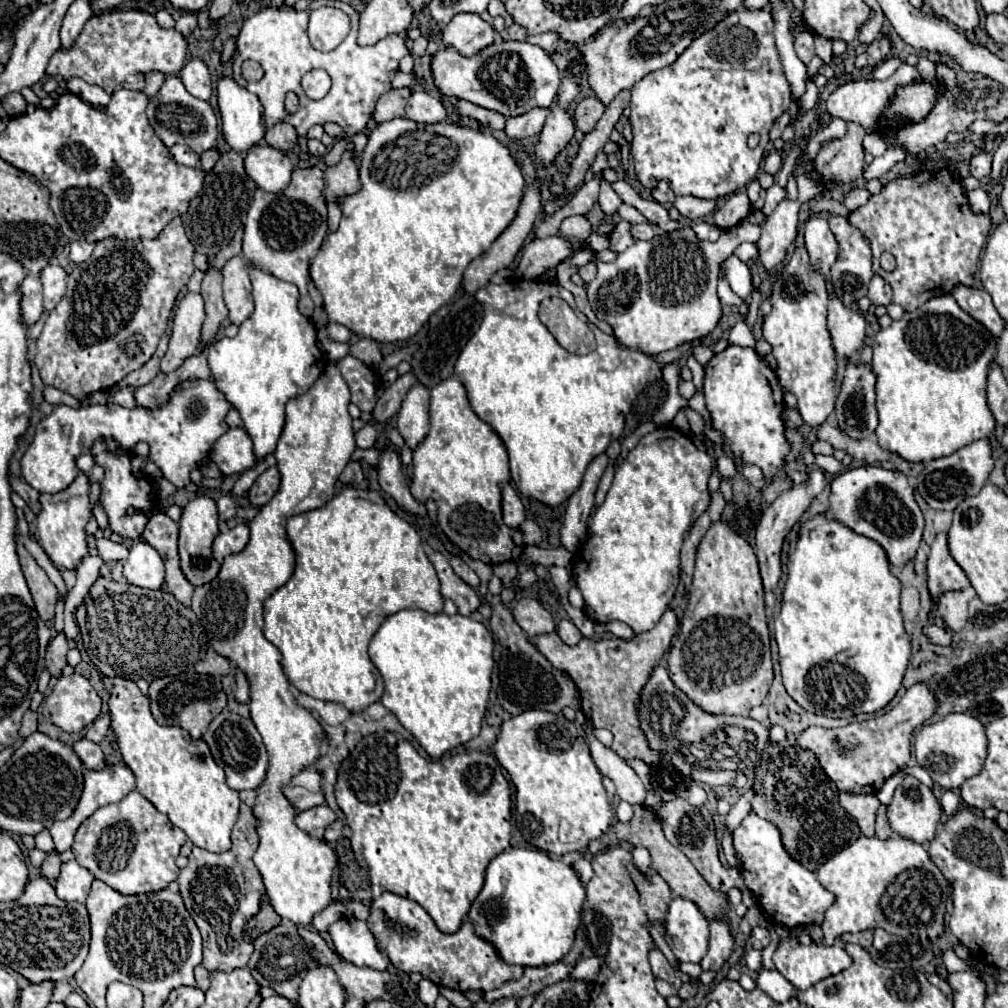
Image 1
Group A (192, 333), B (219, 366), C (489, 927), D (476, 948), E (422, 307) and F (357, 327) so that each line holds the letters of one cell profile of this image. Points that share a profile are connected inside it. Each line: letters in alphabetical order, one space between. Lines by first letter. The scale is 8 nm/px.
A
B
C
D
E F

